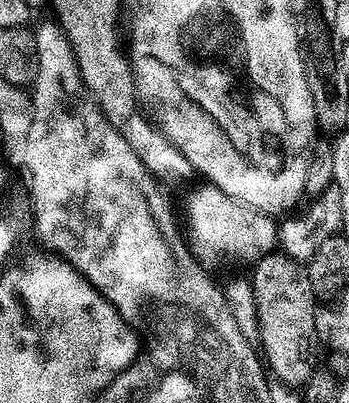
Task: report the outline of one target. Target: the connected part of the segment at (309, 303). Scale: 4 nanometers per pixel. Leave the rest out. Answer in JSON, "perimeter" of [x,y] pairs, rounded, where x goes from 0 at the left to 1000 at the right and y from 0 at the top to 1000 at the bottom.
{"perimeter":[[[785,623],[734,640],[719,685],[725,742],[736,764],[734,834],[748,836],[748,866],[771,916],[817,960],[854,960],[894,931],[897,906],[874,878],[874,816],[897,804],[903,739],[888,722],[874,670],[811,623]]]}

